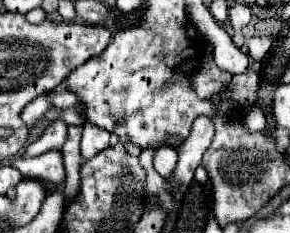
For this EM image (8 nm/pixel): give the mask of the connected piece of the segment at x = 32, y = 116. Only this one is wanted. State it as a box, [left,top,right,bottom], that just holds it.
[21,95,51,125]

